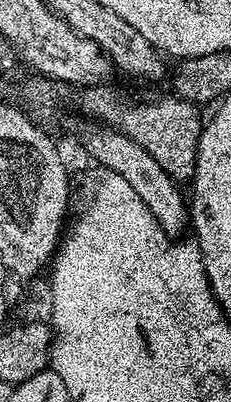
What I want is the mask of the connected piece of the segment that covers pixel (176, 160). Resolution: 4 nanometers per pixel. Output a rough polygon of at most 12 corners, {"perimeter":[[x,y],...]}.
{"perimeter":[[177,95],[110,101],[110,121],[167,175],[194,172],[203,118]]}

